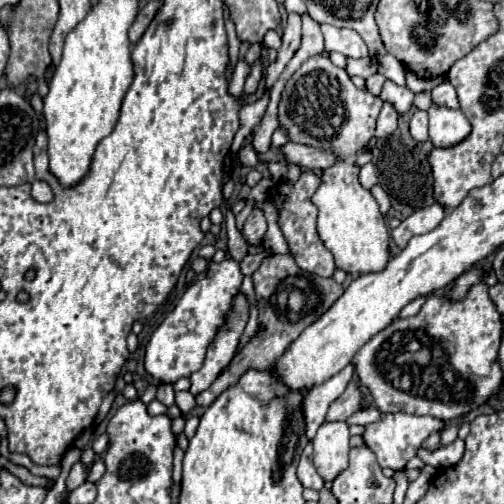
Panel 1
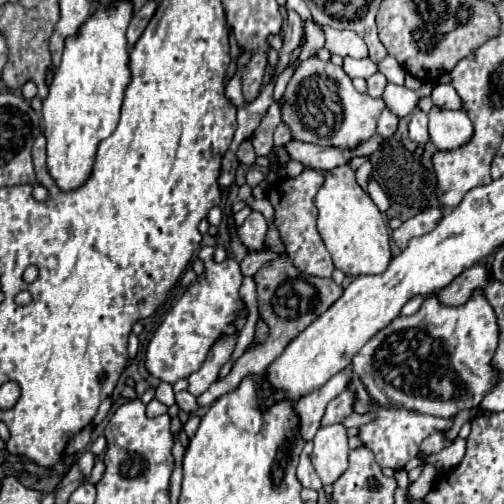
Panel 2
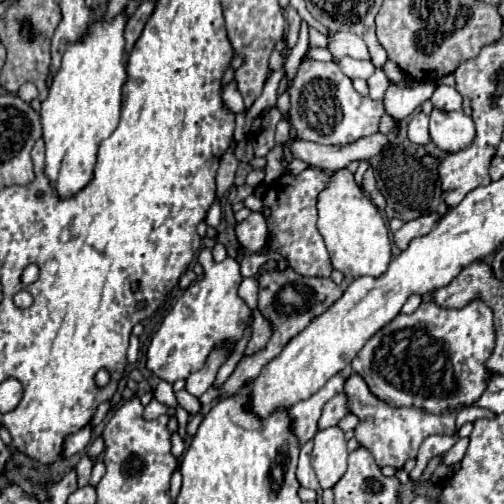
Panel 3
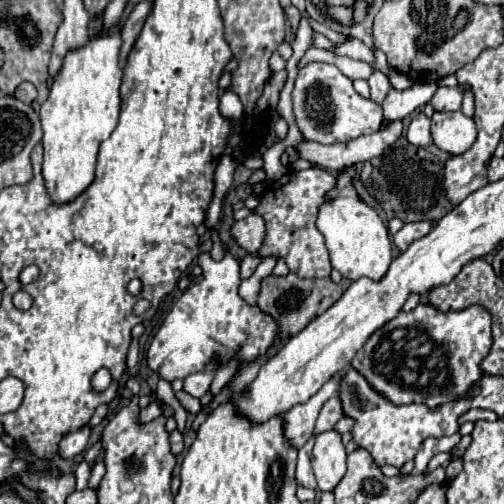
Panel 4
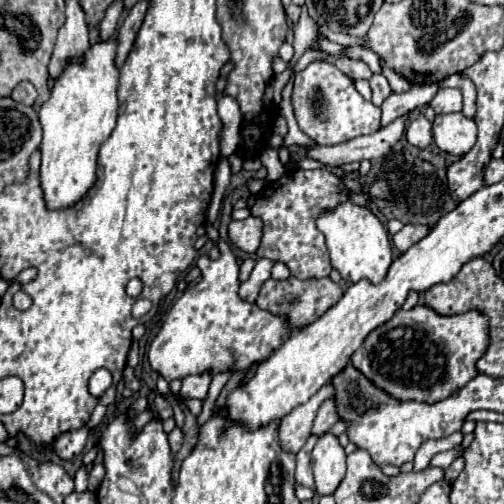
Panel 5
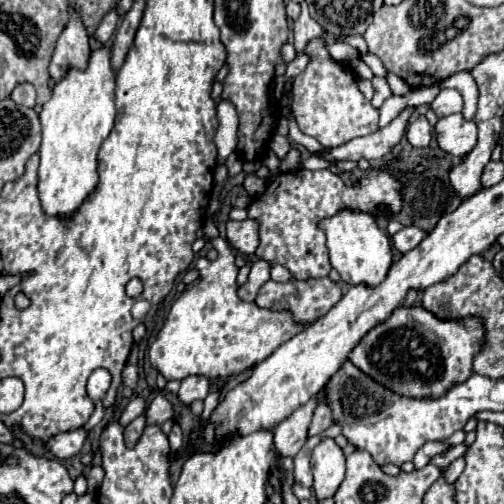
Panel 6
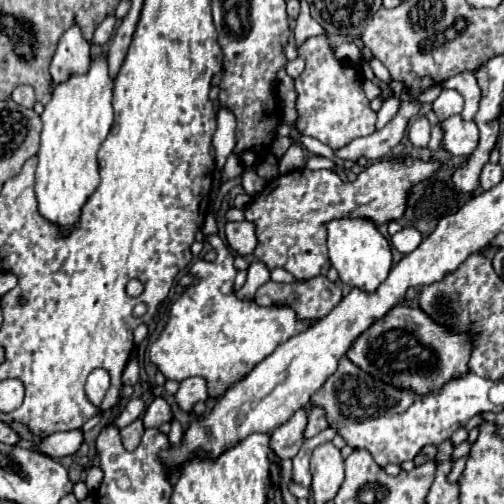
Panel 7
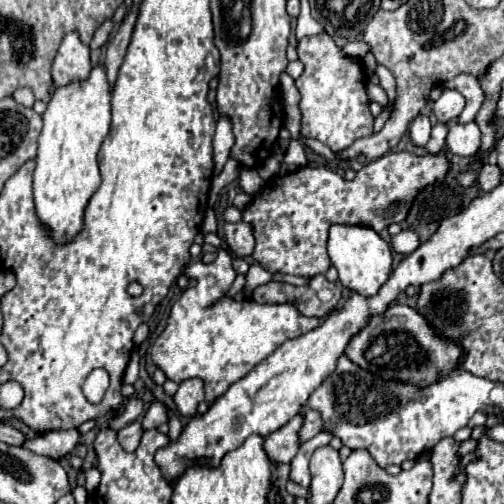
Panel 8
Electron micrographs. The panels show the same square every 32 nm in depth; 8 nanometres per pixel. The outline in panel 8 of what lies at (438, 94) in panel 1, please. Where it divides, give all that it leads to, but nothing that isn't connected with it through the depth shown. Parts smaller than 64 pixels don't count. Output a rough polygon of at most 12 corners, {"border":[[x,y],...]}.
{"border":[[444,88],[432,106],[438,122],[464,110],[464,96]]}

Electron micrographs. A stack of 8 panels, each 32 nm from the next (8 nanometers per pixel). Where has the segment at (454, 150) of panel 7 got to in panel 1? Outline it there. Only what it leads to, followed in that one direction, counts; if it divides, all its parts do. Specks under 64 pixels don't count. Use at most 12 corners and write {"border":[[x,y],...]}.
{"border":[[432,104],[430,140],[438,148],[454,146],[470,134],[460,110]]}

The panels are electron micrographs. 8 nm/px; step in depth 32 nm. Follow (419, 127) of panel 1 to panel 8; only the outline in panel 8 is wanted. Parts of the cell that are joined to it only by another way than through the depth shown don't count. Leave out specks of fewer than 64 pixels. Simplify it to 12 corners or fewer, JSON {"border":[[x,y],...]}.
{"border":[[416,116],[408,128],[416,146],[430,140],[430,120]]}

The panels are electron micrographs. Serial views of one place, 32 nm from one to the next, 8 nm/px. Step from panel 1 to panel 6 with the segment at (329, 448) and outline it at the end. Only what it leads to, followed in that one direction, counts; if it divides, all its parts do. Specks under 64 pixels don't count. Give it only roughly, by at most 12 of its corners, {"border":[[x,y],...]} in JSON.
{"border":[[334,438],[312,450],[314,494],[334,496],[346,456]]}

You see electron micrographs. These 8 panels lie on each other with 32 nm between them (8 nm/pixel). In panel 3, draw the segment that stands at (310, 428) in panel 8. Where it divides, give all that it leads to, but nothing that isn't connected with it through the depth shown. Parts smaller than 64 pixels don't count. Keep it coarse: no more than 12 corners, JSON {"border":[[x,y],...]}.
{"border":[[336,394],[322,412],[318,428],[335,426],[347,414],[341,404],[348,396]]}

